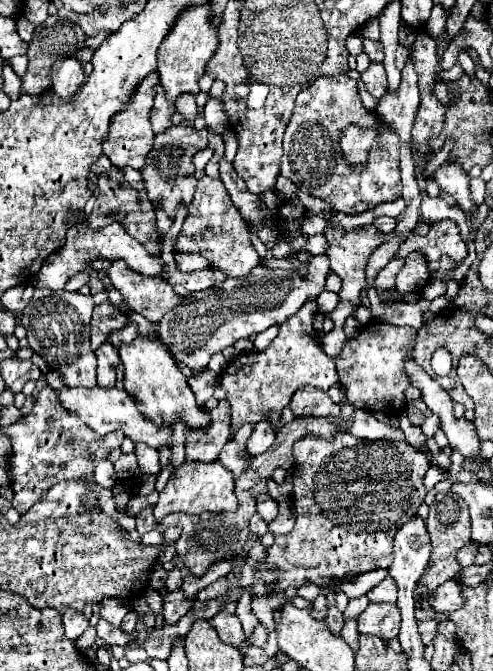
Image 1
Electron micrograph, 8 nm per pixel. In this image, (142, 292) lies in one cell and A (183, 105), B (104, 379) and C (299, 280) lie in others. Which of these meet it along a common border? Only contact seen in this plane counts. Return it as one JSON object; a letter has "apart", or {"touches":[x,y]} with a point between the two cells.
{"A":"apart","B":"apart","C":{"touches":[170,310]}}

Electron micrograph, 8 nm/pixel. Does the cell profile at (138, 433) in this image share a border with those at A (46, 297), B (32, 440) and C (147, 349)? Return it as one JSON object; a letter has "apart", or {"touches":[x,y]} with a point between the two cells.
{"A":{"touches":[81,385]},"B":{"touches":[82,419]},"C":{"touches":[141,414]}}

